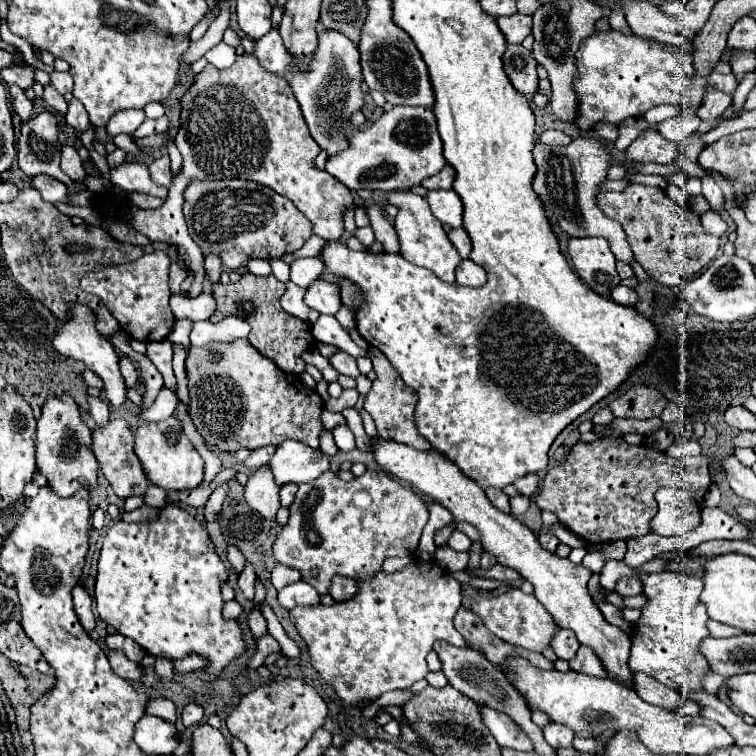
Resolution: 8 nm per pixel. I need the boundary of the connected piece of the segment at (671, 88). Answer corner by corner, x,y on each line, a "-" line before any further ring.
620,30
594,32
576,52
574,90
578,100
578,116
574,126
580,132
594,130
596,122
620,124
626,118
644,116
660,104
680,104
688,92
694,74
692,56
686,50
666,50
662,44

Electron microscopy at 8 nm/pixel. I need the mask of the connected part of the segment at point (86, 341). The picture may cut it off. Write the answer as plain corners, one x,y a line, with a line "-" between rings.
74,304
74,306
72,306
72,314
74,314
72,320
62,322
62,328
60,328
58,336
54,338
52,346
54,346
64,358
82,360
88,370
92,370
96,376
100,376
102,382
104,382
102,392
104,392
106,400
108,400
114,408
120,408
120,406
128,400
128,396
126,396
124,376
120,374
120,358
118,358
116,350
112,348
112,344
110,344
102,334
96,332
96,328
94,328
96,318
94,318
94,314
92,314
92,310
90,310
88,306
76,306
76,304

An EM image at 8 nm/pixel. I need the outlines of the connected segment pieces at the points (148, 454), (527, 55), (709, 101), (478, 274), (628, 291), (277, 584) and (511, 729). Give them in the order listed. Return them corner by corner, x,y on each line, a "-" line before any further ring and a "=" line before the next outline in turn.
174,416
162,422
144,422
136,430
136,456
142,462
142,470
150,484
160,486
164,490
188,490
196,488
204,478
204,460
198,450
190,444
190,440
182,434
180,424
=
508,44
506,52
502,54
502,62
506,76
520,94
534,94
538,90
536,60
532,58
530,50
520,44
=
708,90
704,94
704,102
698,110
698,118
704,122
718,124
718,116
732,104
732,96
720,92
720,90
=
462,260
456,268
456,282
472,288
480,288
486,284
486,270
472,260
=
616,286
616,288
612,290
612,300
618,302
618,304
624,304
624,306
636,306
636,302
638,302
638,294
636,294
632,288
=
276,564
272,570
272,586
276,590
282,590
288,584
294,584
300,580
300,572
294,568
288,568
284,564
=
480,706
480,712
482,712
484,724
494,734
494,738
500,746
520,750
520,752
532,752
534,750
532,740
520,730
520,726
516,722
512,722
512,718
508,718
502,712
490,710
486,706

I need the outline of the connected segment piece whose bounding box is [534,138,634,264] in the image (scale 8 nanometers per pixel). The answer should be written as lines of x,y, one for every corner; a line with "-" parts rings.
576,138
564,148
534,148
534,162
538,166
538,172
534,178
534,190
538,192
544,208
556,218
558,226
568,236
606,238
616,260
630,264
634,256
622,226
606,218
596,204
598,184
606,178
606,172
610,166
610,156
604,144
596,138

